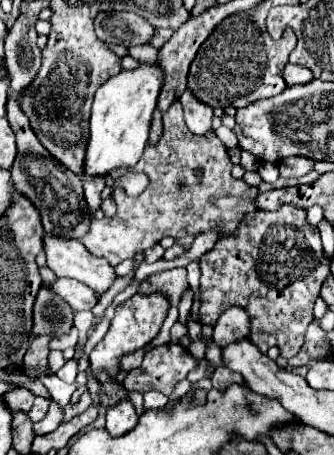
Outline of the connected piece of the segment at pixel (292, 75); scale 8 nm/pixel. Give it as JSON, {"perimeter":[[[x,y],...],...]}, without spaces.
{"perimeter":[[[288,63],[288,65],[284,67],[284,81],[286,81],[288,85],[300,85],[300,83],[308,83],[308,81],[312,81],[312,79],[314,79],[314,75],[312,75],[308,69],[300,67],[300,65]]]}

